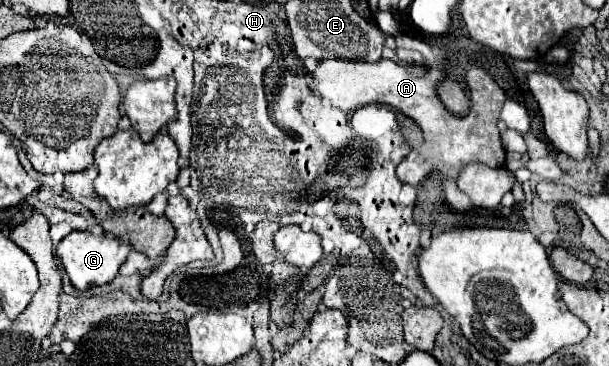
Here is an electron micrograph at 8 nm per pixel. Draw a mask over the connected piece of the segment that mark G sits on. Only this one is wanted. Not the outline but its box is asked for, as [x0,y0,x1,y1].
[57,231,131,291]

